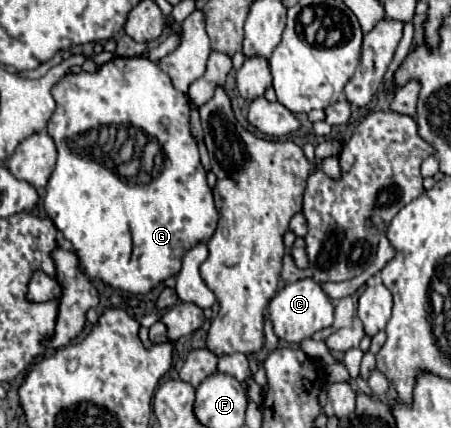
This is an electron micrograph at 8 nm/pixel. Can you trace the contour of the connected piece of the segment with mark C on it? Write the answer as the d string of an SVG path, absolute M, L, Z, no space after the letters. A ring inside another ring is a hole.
M301 279L295 283L285 285L269 303L269 319L273 323L273 331L279 339L287 343L299 345L303 339L311 337L313 333L329 327L333 323L333 303L323 293L323 289L313 279Z

